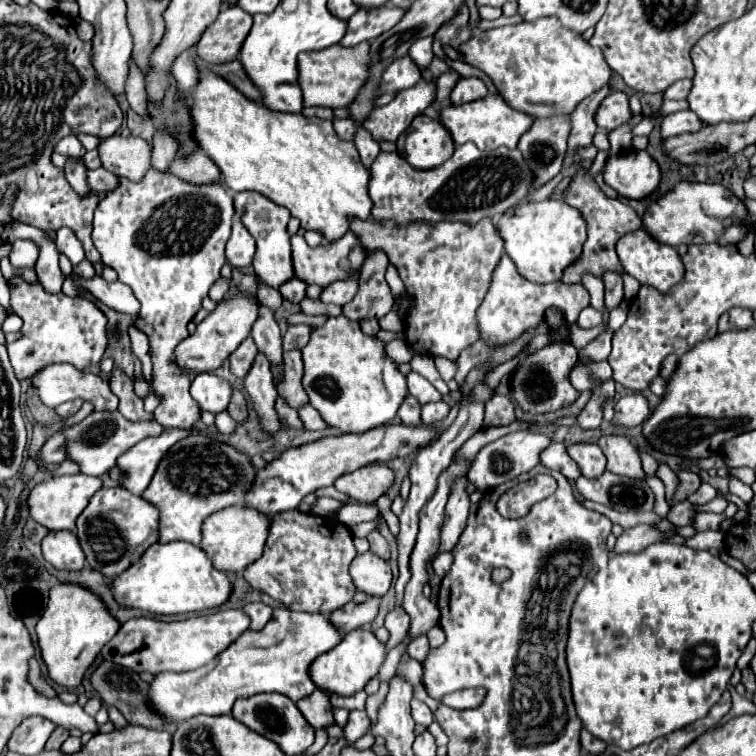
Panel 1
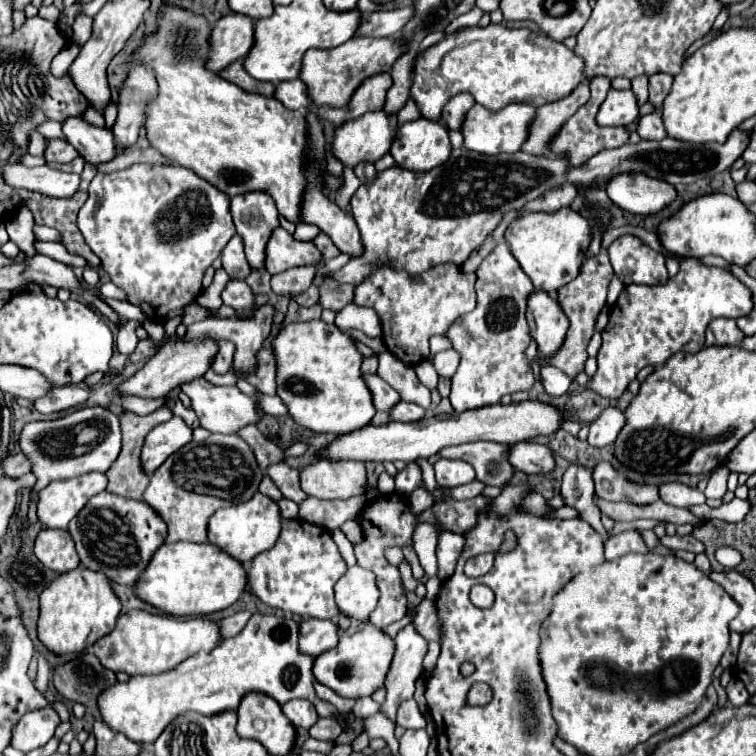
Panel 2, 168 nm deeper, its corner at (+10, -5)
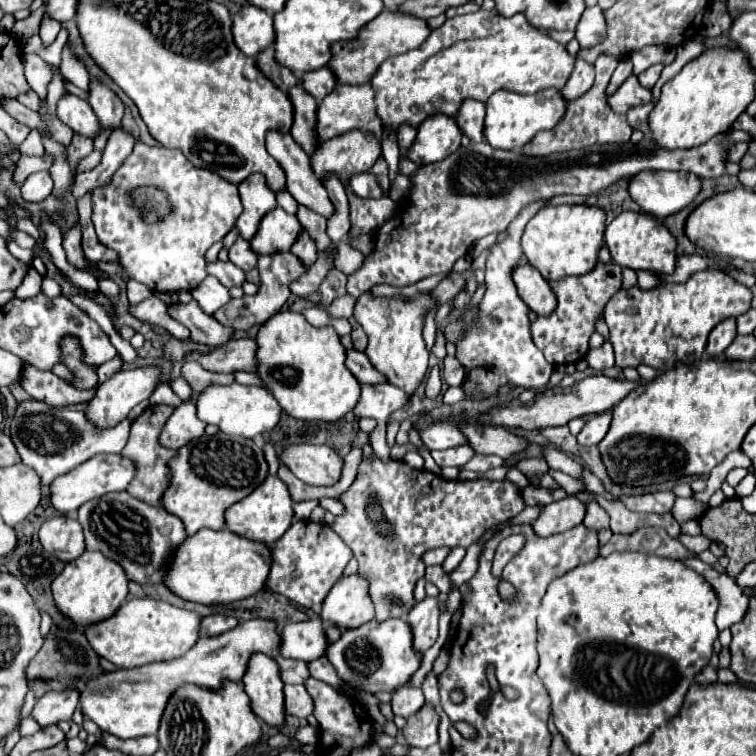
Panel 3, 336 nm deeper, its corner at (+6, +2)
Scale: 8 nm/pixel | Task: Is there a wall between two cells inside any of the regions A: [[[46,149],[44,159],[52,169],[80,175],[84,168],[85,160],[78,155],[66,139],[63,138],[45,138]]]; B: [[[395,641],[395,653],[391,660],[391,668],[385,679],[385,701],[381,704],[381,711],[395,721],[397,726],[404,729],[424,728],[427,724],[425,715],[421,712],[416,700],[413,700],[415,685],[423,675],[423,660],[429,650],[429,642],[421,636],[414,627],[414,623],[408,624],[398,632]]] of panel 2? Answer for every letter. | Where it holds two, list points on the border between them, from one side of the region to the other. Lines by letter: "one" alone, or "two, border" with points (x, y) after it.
A: two, border (78, 155), (63, 163), (47, 162)
B: two, border (412, 699), (404, 700), (397, 707), (395, 720)

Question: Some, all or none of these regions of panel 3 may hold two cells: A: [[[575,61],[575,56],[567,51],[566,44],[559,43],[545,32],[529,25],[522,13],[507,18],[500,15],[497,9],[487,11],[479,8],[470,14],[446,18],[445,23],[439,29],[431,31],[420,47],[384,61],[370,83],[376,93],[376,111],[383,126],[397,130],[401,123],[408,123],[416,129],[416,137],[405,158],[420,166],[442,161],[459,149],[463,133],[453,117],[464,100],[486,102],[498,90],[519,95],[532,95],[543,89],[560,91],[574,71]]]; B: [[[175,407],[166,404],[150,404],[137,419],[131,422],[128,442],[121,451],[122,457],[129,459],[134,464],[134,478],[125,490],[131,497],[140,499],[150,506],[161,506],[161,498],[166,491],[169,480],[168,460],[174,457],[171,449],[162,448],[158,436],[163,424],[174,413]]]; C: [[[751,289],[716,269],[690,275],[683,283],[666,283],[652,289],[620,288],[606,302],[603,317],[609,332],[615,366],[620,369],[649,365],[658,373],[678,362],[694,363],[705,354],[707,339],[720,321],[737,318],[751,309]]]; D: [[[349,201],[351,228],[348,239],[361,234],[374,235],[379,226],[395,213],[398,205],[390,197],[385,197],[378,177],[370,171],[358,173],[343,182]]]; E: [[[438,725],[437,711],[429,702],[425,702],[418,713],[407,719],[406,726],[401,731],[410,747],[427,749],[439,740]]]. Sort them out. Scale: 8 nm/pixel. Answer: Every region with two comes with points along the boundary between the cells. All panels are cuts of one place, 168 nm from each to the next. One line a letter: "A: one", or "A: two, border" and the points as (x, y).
A: two, border (452, 117), (435, 112), (429, 114), (414, 127)
B: one
C: one
D: two, border (349, 179), (349, 185), (360, 195), (377, 199), (383, 196)
E: one

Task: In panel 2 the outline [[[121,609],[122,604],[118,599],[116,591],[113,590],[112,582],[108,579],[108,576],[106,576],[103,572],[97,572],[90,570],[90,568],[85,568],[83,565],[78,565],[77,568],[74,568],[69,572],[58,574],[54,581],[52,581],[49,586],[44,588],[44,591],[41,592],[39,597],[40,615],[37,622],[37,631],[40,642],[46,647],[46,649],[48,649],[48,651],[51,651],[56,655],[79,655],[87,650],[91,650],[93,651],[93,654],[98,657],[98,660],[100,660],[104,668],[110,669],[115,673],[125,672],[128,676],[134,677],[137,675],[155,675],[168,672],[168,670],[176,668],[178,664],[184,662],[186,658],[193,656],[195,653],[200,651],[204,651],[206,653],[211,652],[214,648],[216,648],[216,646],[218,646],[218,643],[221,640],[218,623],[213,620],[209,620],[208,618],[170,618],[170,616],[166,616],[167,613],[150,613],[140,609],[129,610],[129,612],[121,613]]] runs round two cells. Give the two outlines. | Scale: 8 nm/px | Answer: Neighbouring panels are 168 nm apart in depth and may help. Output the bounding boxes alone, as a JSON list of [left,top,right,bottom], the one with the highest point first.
[[37,565,122,655],[91,609,221,677]]

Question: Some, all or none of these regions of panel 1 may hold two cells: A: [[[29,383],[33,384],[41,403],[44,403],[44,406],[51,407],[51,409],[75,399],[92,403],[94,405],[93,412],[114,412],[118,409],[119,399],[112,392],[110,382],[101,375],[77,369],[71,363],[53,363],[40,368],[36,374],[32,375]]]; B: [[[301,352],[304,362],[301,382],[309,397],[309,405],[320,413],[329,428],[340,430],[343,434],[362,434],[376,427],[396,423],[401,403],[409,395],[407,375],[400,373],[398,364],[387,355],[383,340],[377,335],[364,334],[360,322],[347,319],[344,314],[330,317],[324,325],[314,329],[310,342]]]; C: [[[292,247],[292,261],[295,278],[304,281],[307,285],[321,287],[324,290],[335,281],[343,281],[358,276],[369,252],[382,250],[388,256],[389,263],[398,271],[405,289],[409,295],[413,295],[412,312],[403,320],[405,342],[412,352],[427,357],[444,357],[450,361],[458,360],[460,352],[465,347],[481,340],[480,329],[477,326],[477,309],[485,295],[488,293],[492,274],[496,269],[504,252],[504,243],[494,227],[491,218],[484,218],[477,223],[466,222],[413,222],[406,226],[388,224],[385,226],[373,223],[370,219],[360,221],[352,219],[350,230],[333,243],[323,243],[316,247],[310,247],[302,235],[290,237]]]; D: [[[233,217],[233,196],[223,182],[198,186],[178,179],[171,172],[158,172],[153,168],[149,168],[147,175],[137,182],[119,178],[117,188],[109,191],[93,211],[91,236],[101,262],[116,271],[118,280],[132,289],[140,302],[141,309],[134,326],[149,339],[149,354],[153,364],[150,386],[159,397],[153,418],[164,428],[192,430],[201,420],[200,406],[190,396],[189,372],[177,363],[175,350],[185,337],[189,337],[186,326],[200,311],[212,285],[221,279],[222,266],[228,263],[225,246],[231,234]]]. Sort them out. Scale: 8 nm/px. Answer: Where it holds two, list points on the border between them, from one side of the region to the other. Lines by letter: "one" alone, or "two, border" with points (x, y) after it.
A: one
B: one
C: two, border (350, 230), (360, 241), (368, 252)
D: one

